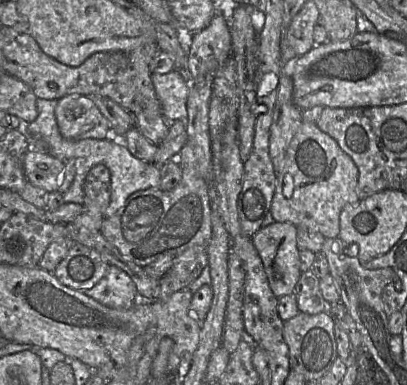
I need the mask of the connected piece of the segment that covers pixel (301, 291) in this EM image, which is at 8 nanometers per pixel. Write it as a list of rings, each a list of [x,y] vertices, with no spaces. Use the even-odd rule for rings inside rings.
[[[311,271],[302,273],[293,294],[297,299],[298,309],[302,313],[319,314],[327,311],[330,305],[322,296],[320,279]]]

